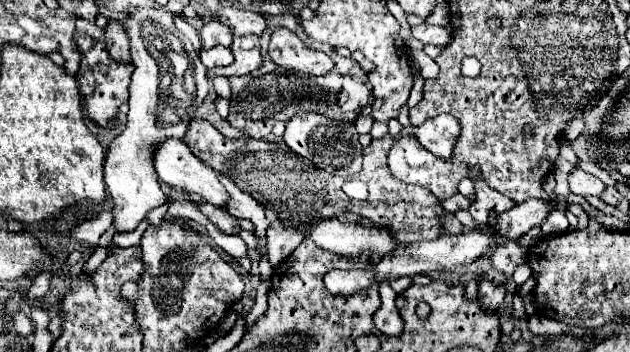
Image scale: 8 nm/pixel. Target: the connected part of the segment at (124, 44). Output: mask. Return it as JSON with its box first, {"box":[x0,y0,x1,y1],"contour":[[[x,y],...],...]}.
{"box":[105,21,131,63],"contour":[[[109,21],[109,25],[105,27],[105,43],[107,43],[111,59],[115,59],[119,63],[129,63],[131,61],[127,31],[121,23]]]}

